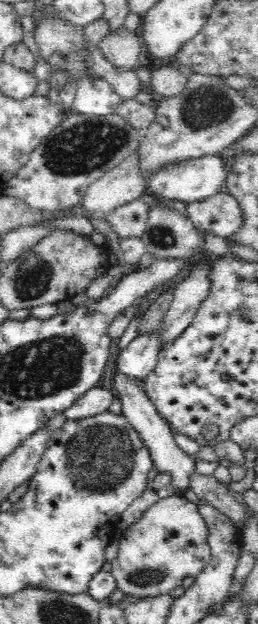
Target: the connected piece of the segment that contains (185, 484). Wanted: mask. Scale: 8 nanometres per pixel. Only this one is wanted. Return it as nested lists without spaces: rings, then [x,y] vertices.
[[[123,376],[116,377],[117,391],[119,391],[120,402],[122,403],[122,415],[125,420],[131,424],[133,430],[139,434],[139,438],[143,440],[143,446],[147,449],[147,453],[153,462],[153,468],[157,473],[166,473],[171,479],[171,484],[175,488],[175,494],[184,496],[191,488],[193,477],[195,477],[195,464],[193,457],[184,453],[181,447],[177,446],[174,433],[169,424],[155,410],[149,398],[145,395],[144,388],[133,388],[129,384],[129,380],[125,380]]]

